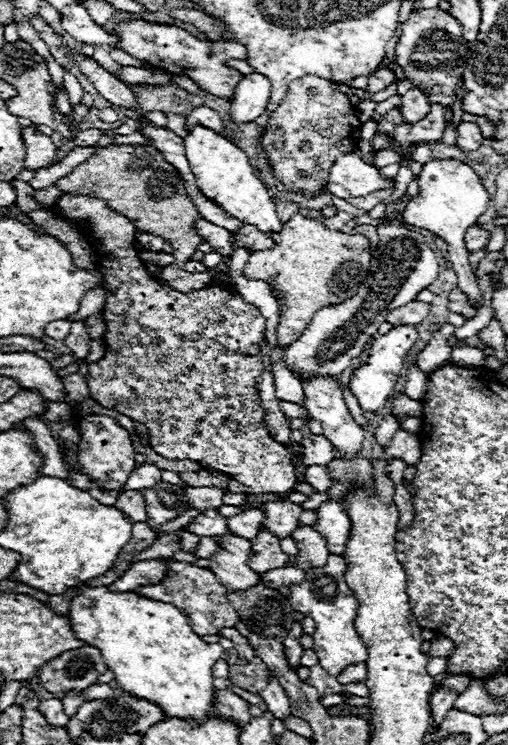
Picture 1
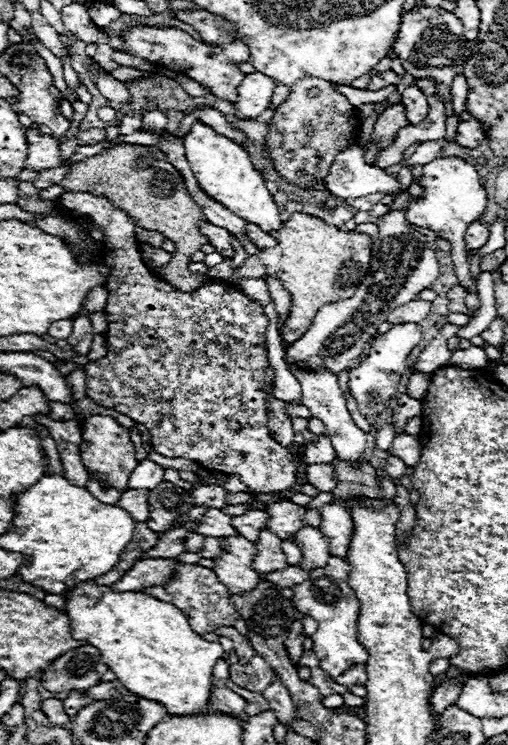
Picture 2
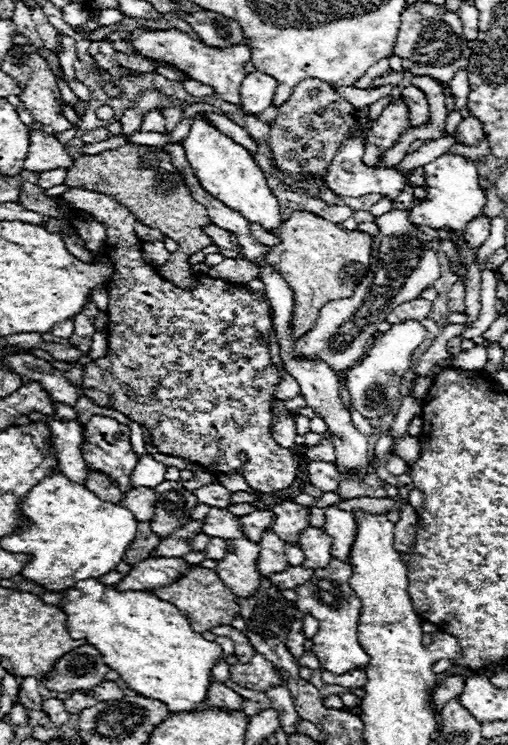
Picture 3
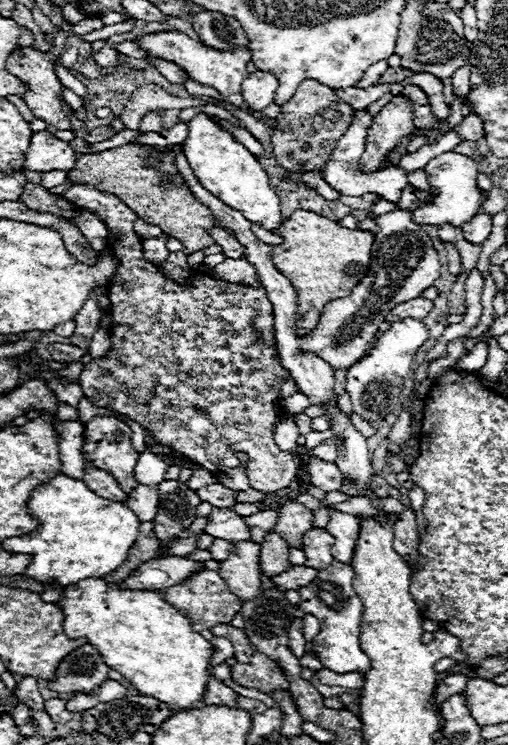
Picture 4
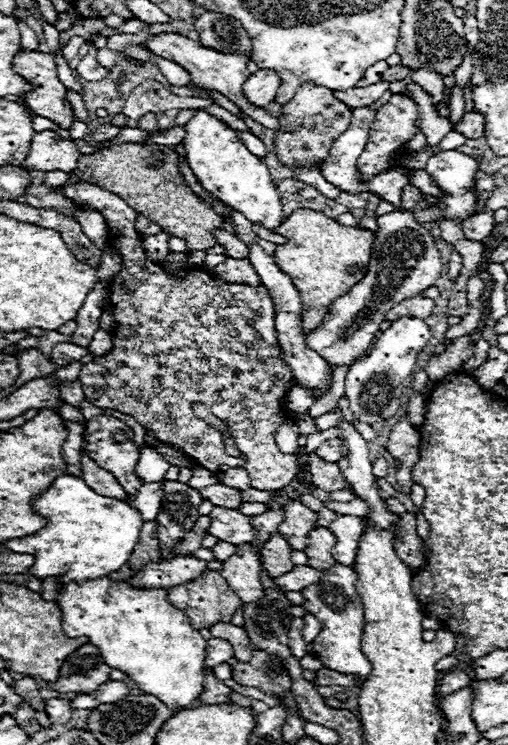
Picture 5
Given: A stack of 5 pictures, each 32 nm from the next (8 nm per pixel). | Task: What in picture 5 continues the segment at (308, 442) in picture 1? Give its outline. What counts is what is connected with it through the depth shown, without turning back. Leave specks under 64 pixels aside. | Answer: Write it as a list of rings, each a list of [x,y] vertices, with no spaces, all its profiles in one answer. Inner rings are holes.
[[[334,438],[334,440],[326,440],[324,444],[320,444],[316,448],[316,452],[322,460],[328,460],[328,462],[338,462],[340,456],[342,456],[342,440]]]

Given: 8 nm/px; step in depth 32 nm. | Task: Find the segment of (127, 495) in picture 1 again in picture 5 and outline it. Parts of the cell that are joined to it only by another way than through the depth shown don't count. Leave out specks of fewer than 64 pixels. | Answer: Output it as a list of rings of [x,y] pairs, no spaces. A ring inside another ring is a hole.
[[[162,482],[142,484],[138,494],[130,496],[130,504],[144,516],[144,520],[154,520],[162,504]]]

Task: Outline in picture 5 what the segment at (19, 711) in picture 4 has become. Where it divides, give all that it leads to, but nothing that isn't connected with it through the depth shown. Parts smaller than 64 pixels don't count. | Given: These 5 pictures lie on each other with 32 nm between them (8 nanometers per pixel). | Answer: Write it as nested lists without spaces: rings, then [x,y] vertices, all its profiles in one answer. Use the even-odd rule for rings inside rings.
[[[20,704],[20,708],[16,710],[16,716],[14,720],[20,724],[20,726],[34,726],[36,720],[34,720],[34,710],[28,706],[28,704]]]

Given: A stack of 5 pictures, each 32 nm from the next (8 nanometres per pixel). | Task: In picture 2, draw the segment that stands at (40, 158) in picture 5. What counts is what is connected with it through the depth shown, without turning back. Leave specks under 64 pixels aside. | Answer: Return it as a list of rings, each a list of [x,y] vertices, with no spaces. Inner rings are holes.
[[[26,128],[28,132],[28,156],[24,168],[40,172],[54,166],[60,166],[64,158],[60,156],[60,148],[52,136],[42,134],[36,128]]]

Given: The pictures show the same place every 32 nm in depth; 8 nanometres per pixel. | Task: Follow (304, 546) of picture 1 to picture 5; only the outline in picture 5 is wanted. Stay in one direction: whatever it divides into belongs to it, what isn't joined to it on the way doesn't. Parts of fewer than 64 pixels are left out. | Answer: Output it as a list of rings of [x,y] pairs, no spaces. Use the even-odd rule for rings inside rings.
[[[316,528],[316,530],[308,532],[308,546],[304,548],[304,552],[308,556],[308,566],[312,566],[316,570],[332,568],[332,564],[336,562],[332,558],[334,544],[336,544],[336,536],[332,532],[328,532],[328,528]]]

